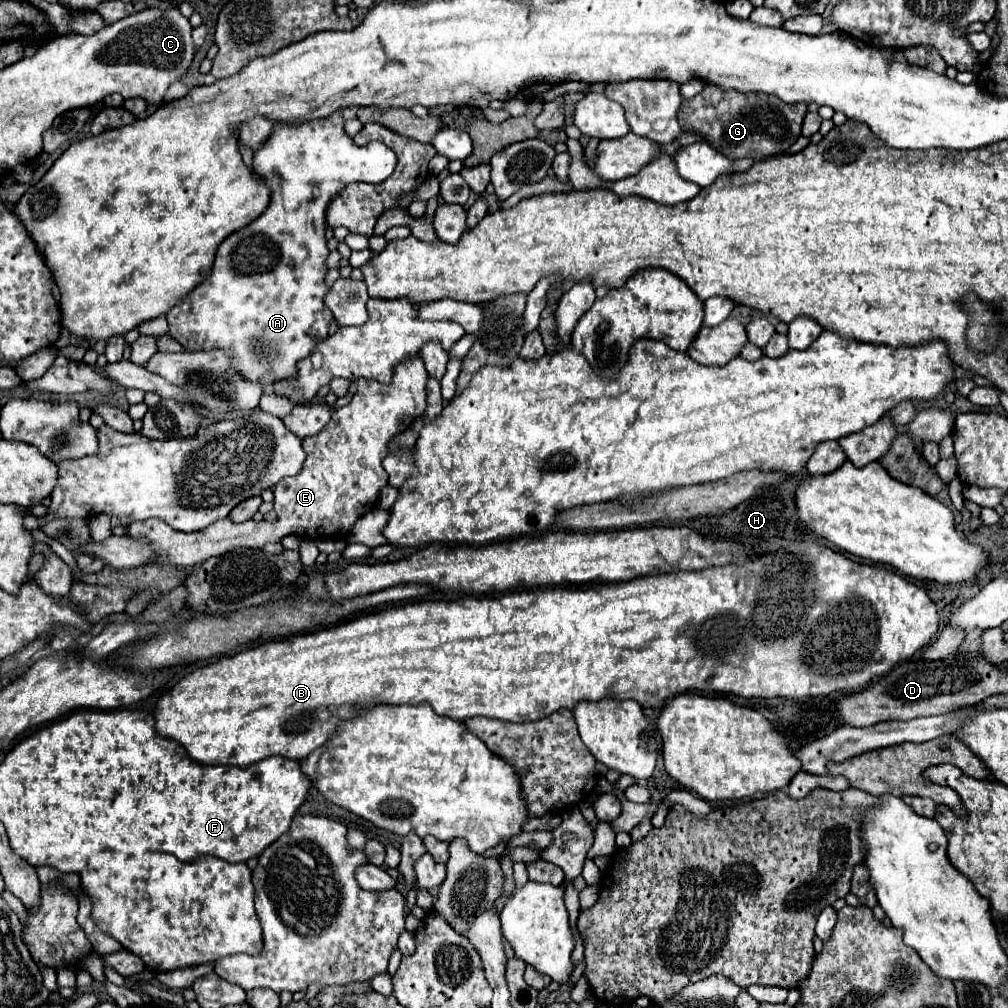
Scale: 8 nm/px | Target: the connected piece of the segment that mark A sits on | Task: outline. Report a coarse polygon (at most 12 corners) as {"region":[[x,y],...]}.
{"region":[[341,110],[275,122],[269,208],[167,312],[185,350],[291,378],[327,336],[325,208],[397,164]]}

